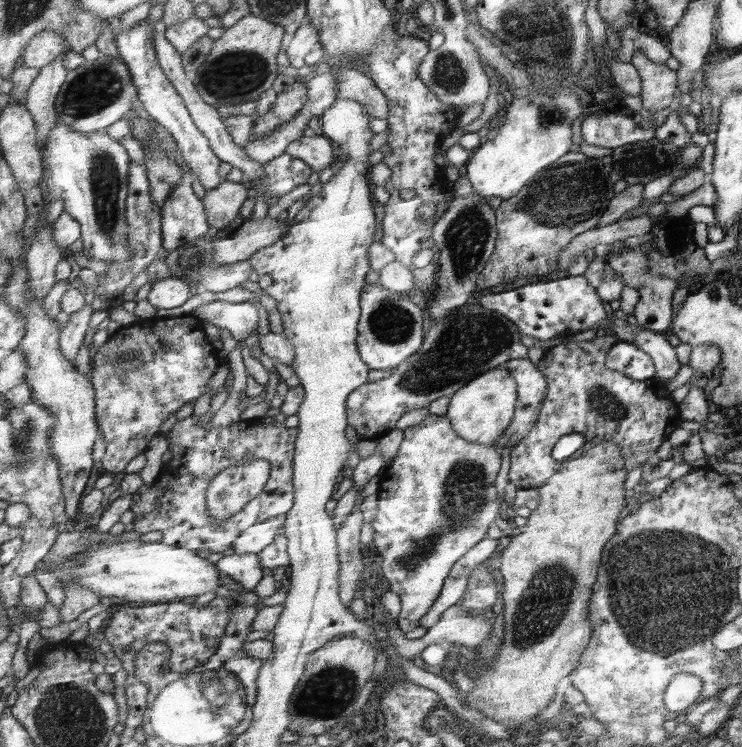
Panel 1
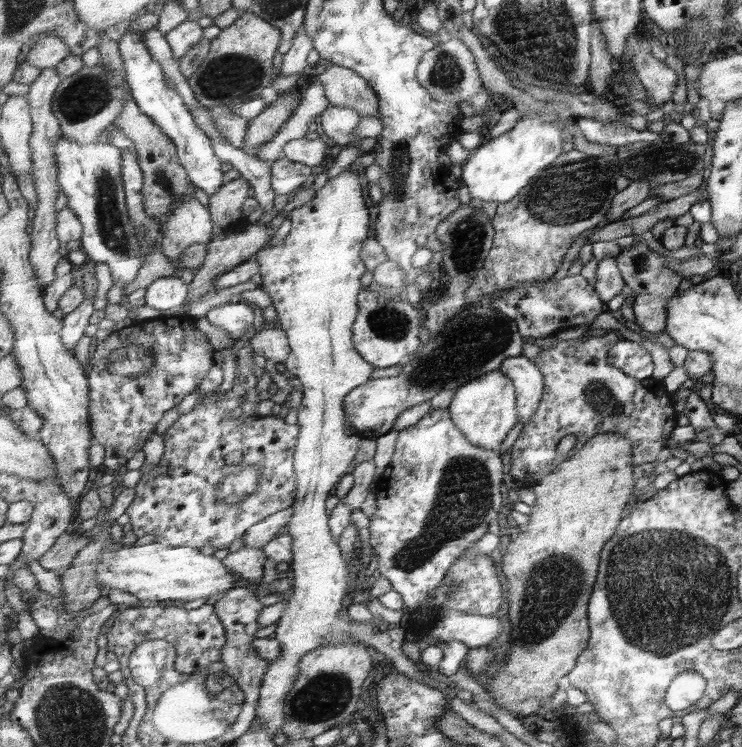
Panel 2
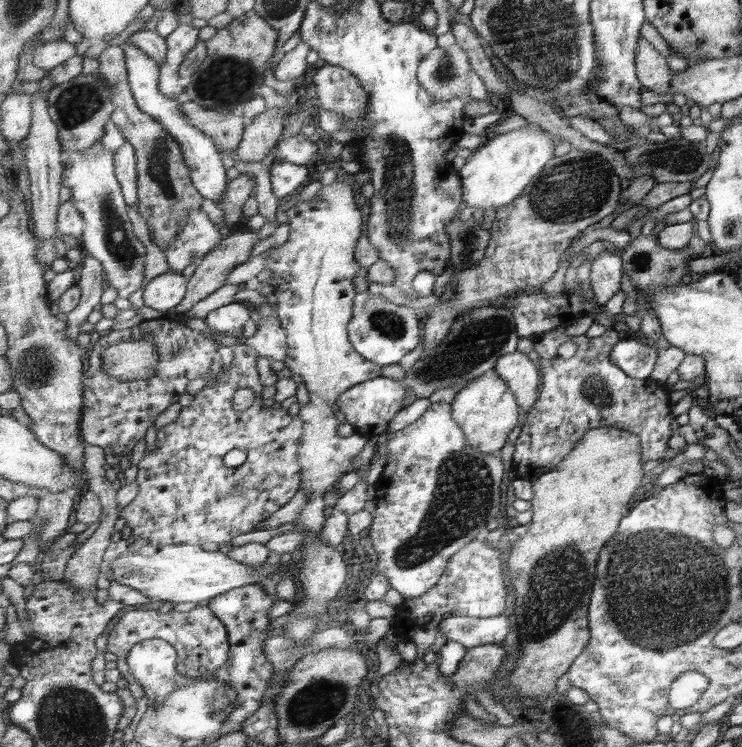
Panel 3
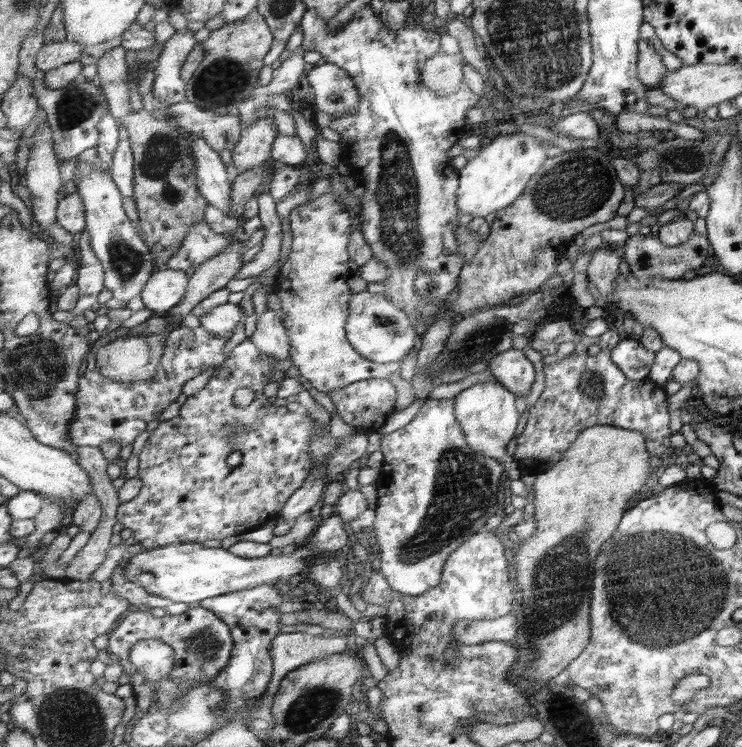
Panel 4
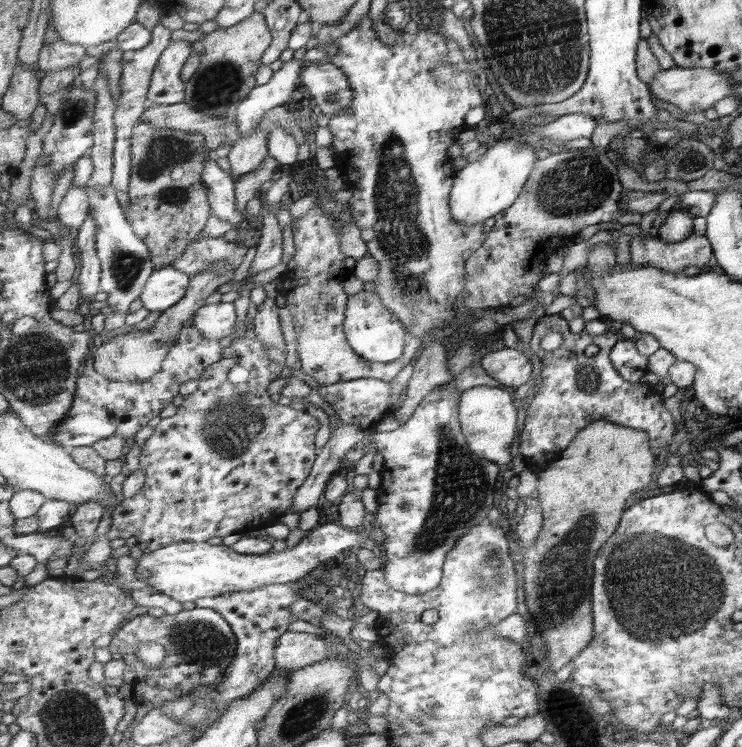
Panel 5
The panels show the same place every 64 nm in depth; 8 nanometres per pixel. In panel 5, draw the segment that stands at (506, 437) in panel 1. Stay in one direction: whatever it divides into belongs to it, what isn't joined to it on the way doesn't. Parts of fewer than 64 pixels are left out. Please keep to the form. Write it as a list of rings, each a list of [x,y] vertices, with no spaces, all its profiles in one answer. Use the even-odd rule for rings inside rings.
[[[521,347],[503,348],[487,354],[481,366],[495,380],[511,388],[521,388],[533,378],[533,362]]]

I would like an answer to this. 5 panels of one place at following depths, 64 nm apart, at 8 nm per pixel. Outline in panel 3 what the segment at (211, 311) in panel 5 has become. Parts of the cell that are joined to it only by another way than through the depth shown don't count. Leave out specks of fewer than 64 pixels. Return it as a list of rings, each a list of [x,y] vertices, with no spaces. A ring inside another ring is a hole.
[[[231,302],[210,312],[205,321],[213,330],[230,336],[241,336],[245,324],[251,320],[251,310],[242,302]]]

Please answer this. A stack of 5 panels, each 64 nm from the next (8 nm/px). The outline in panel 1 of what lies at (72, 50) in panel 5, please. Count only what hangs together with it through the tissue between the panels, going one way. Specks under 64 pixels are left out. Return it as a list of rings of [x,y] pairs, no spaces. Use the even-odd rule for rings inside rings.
[[[55,31],[42,32],[27,44],[22,57],[23,64],[41,70],[55,62],[65,46],[63,36]]]

